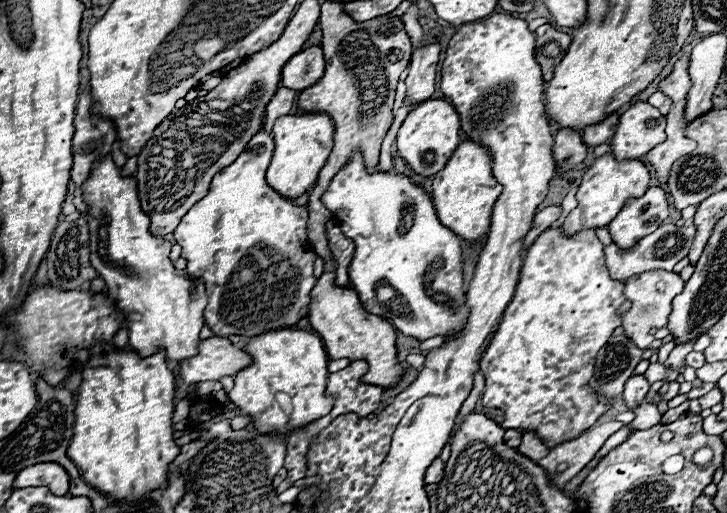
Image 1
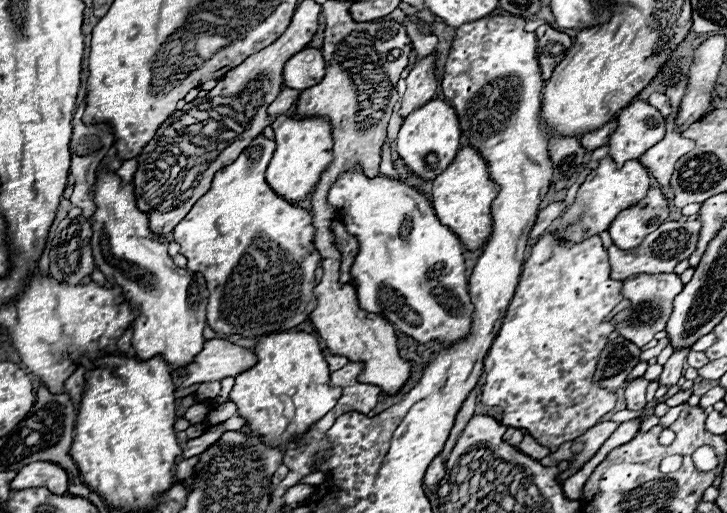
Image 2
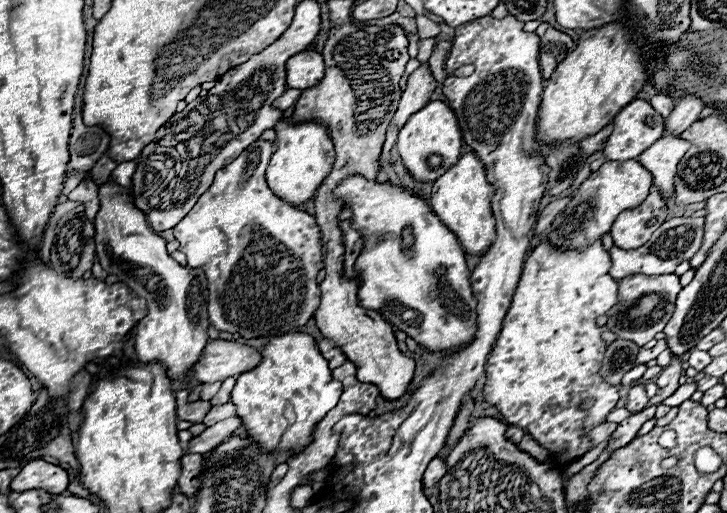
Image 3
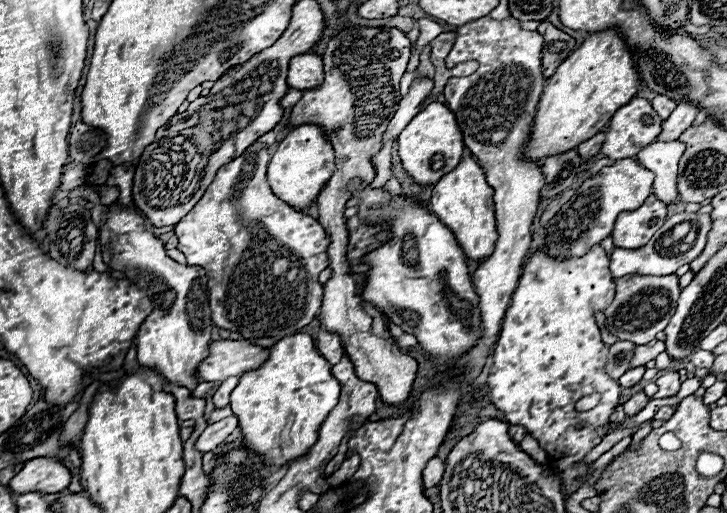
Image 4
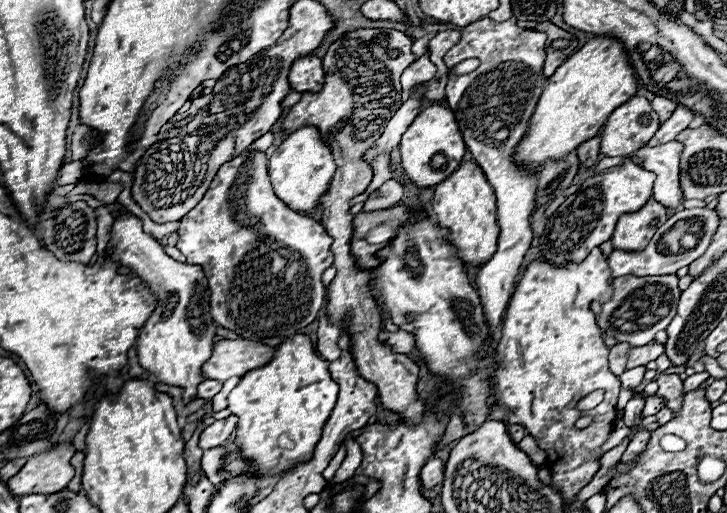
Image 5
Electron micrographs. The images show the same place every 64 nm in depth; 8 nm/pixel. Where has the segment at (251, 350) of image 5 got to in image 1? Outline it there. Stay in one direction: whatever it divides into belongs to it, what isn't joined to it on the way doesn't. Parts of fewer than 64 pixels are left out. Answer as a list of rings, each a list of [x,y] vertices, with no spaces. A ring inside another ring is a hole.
[[[212,336],[198,344],[198,354],[180,362],[180,378],[182,382],[196,384],[208,380],[220,380],[222,376],[234,376],[242,368],[250,366],[252,358],[232,346],[228,338]]]

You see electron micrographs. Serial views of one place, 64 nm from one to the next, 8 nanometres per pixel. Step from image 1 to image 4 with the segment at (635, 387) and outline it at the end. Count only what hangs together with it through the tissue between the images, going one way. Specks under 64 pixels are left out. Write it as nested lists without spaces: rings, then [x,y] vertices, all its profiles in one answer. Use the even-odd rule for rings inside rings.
[[[644,390],[632,394],[632,398],[624,404],[624,412],[626,412],[626,416],[634,416],[634,414],[638,414],[638,412],[648,404],[648,400],[650,400],[650,398],[644,394]]]

